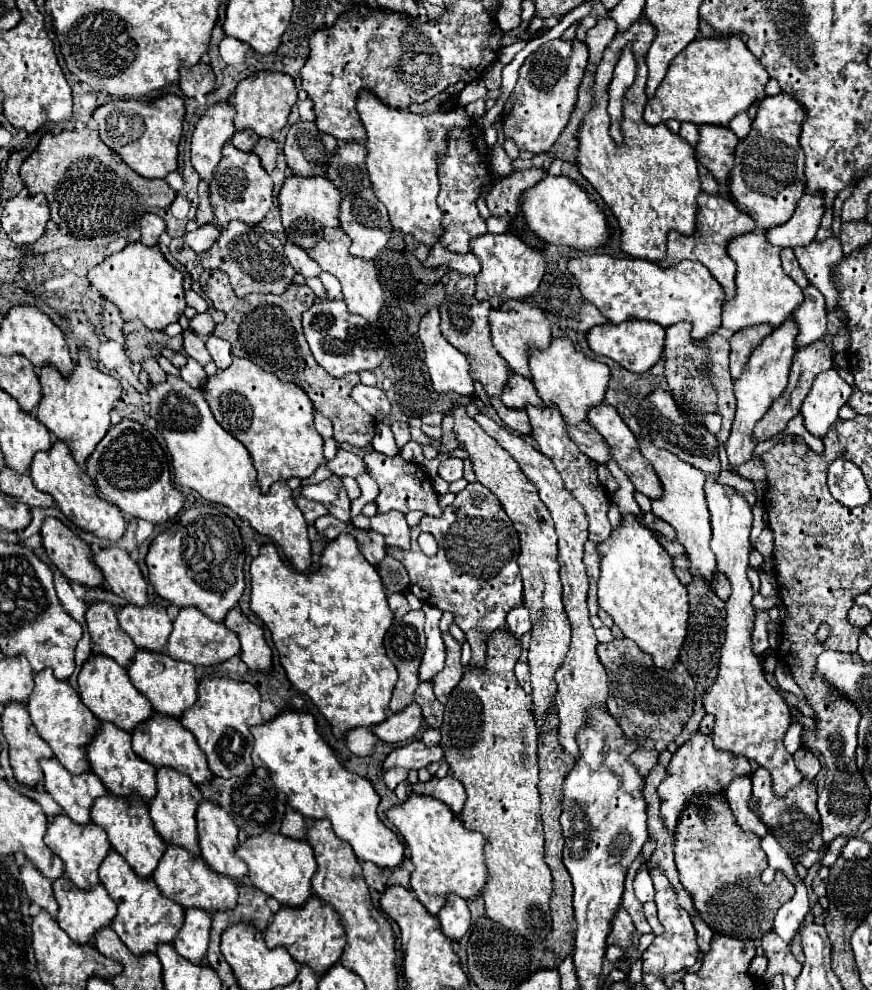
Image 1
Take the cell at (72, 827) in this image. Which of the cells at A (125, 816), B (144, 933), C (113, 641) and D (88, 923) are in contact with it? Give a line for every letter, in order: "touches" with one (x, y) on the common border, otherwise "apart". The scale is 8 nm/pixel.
A: touches (104, 831)
B: touches (100, 864)
C: apart
D: touches (77, 885)

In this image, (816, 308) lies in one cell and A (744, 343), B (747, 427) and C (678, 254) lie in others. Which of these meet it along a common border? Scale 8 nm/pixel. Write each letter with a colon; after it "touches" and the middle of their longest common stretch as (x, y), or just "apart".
A: apart
B: touches (796, 334)
C: apart

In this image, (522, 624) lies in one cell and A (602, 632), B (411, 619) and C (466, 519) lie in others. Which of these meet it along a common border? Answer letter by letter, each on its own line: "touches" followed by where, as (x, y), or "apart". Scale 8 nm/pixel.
A: apart
B: apart
C: touches (508, 613)

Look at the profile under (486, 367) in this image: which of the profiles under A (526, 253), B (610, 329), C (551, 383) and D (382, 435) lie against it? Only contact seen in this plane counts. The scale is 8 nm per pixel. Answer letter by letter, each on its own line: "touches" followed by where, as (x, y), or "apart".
A: touches (483, 300)
B: apart
C: apart
D: apart

